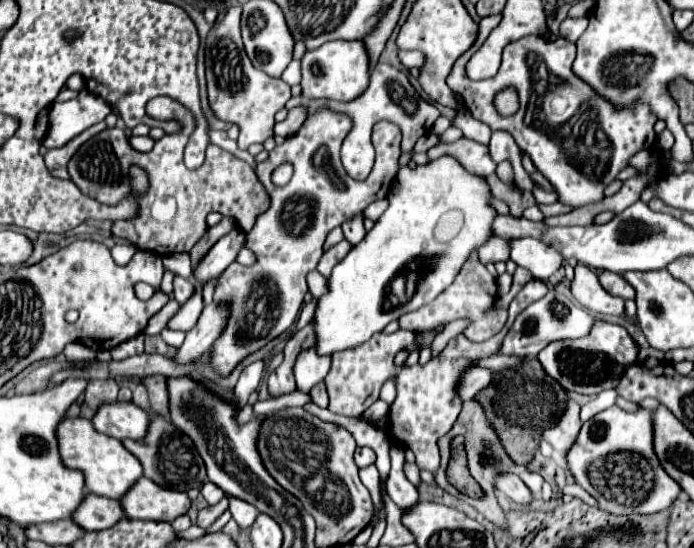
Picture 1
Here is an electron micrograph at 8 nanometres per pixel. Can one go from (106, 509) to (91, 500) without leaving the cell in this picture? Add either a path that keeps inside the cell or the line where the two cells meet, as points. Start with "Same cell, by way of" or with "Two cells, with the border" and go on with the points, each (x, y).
Same cell, by way of (99, 504)

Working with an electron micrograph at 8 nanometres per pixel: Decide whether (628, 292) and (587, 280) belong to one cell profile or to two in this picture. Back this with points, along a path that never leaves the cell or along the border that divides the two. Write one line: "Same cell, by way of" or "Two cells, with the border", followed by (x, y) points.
Two cells, with the border (599, 273), (600, 285), (610, 295), (615, 295), (625, 300)

